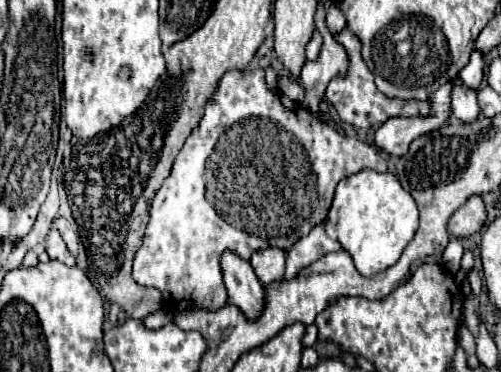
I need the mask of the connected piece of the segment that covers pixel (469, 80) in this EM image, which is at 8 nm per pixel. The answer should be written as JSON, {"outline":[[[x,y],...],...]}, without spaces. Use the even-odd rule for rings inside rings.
{"outline":[[[473,51],[469,63],[459,71],[457,77],[463,79],[465,87],[469,87],[469,89],[477,89],[477,85],[481,83],[481,79],[483,79],[483,59],[485,59],[485,57],[483,57],[481,53]]]}

